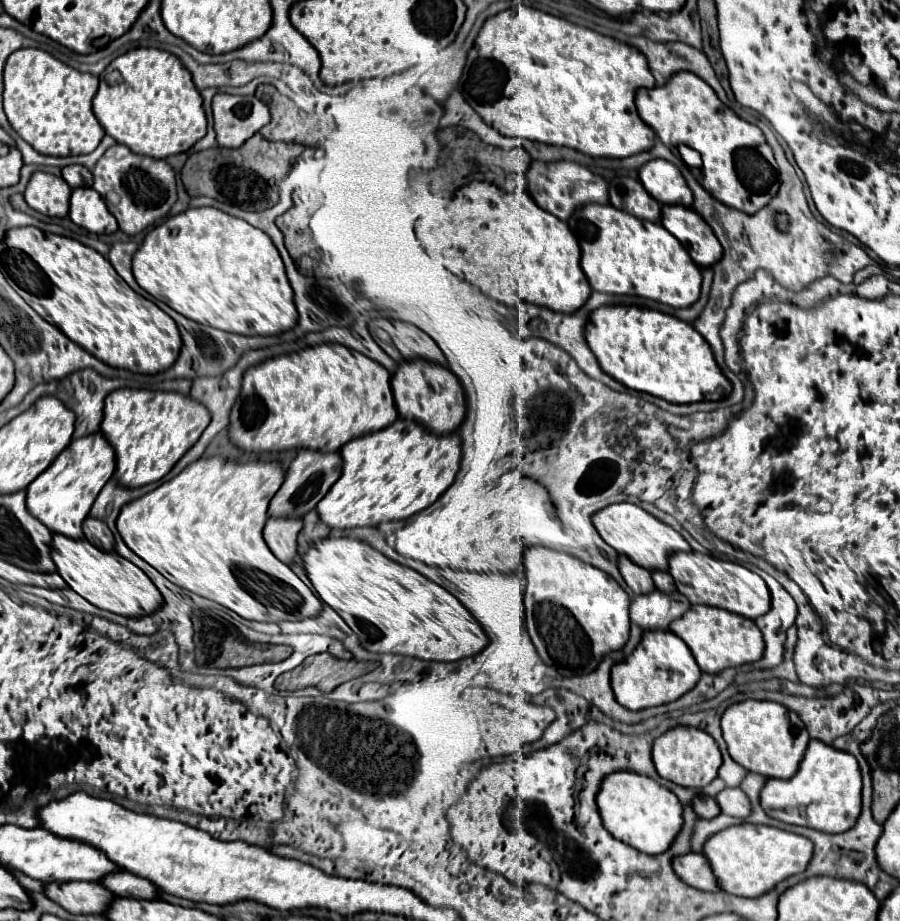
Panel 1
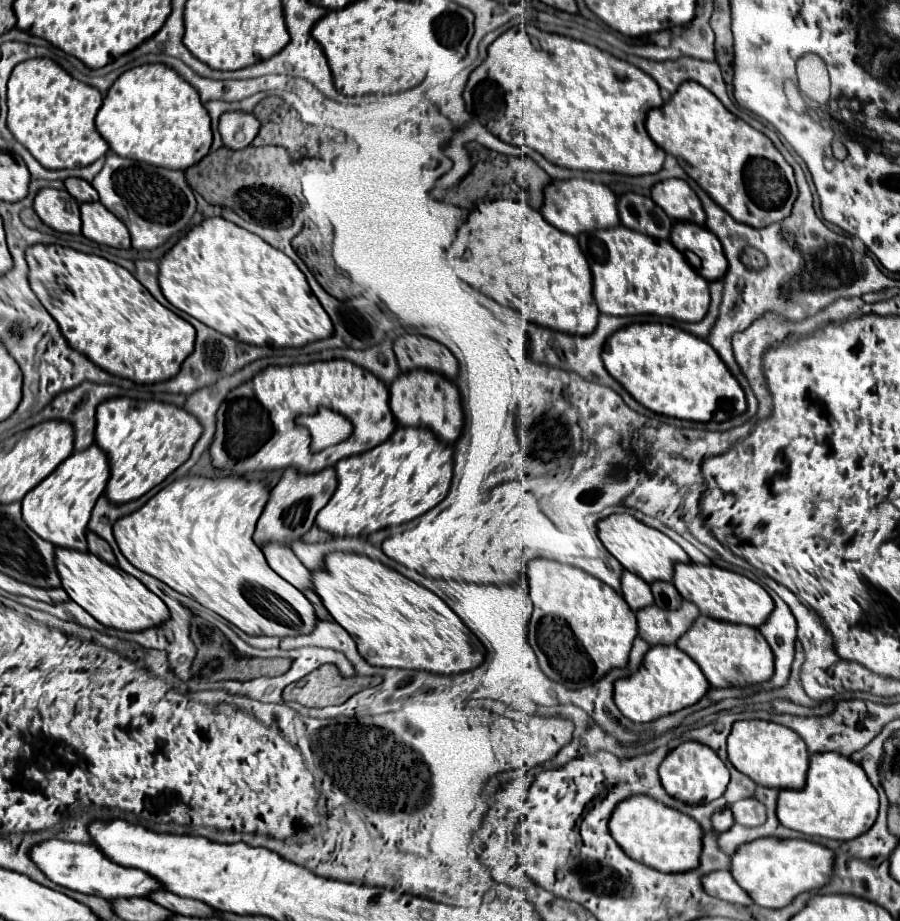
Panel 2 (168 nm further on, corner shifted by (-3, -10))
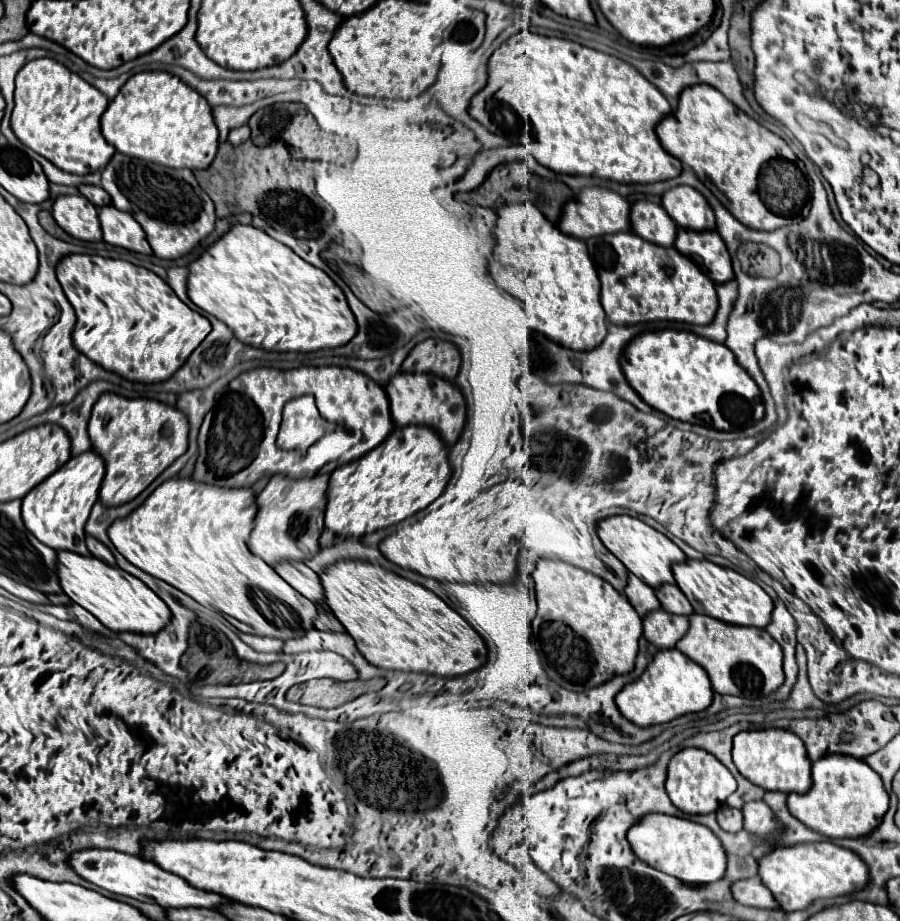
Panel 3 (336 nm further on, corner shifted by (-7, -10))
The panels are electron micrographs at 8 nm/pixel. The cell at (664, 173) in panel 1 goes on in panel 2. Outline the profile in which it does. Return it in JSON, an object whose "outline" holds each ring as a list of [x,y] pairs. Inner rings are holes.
{"outline":[[[671,178],[657,182],[651,188],[651,198],[665,210],[665,214],[669,214],[675,220],[685,220],[701,226],[705,224],[705,212],[701,210],[701,200],[685,180]]]}

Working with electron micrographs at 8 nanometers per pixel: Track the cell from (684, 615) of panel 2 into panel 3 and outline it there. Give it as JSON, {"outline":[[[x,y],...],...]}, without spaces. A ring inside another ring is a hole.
{"outline":[[[665,610],[649,612],[643,618],[643,636],[659,650],[675,648],[677,640],[685,636],[687,628],[689,628],[687,616],[675,616]]]}

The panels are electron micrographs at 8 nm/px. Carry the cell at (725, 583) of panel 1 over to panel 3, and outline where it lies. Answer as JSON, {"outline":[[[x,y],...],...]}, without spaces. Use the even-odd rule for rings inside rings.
{"outline":[[[687,560],[681,564],[673,564],[673,574],[675,574],[677,586],[687,596],[695,612],[723,620],[727,624],[739,624],[739,626],[765,628],[769,624],[773,600],[751,578],[731,568],[717,566],[709,560]]]}

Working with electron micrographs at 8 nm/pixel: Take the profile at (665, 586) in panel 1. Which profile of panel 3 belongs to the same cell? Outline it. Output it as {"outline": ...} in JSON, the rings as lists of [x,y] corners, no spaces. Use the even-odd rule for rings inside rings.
{"outline":[[[665,584],[657,590],[657,598],[661,602],[661,608],[671,614],[683,614],[689,616],[693,612],[693,606],[685,598],[685,594],[675,584]]]}

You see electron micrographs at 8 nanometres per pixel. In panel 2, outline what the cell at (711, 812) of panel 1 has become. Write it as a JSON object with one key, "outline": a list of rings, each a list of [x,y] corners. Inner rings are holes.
{"outline":[[[723,808],[723,810],[715,812],[715,814],[711,816],[711,824],[713,824],[713,830],[715,830],[717,834],[729,830],[729,828],[735,824],[735,822],[733,822],[733,816],[731,816],[731,810],[729,810],[729,808]]]}

